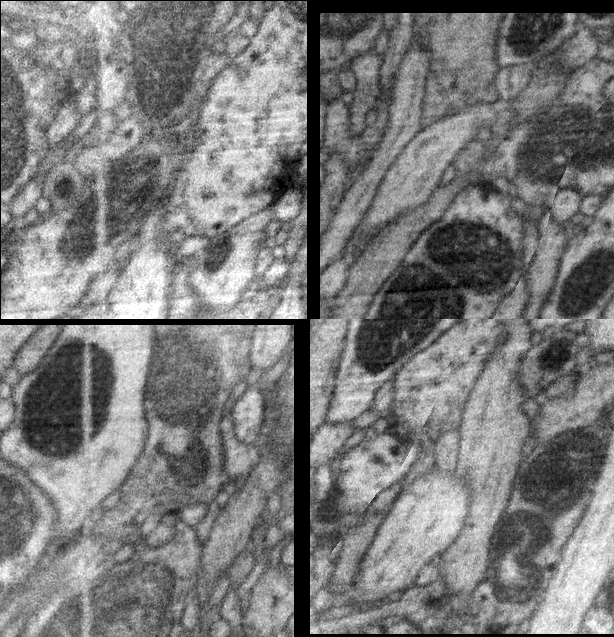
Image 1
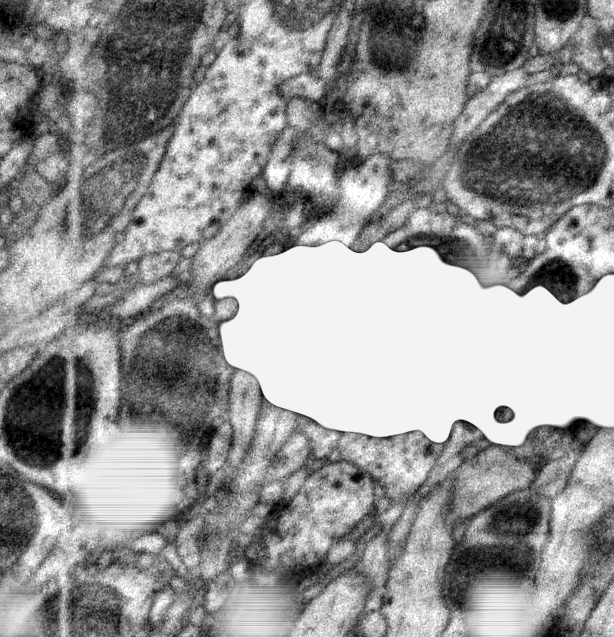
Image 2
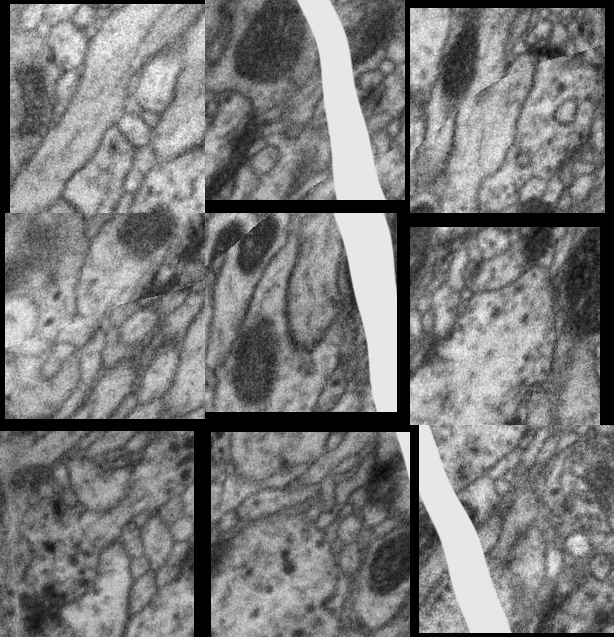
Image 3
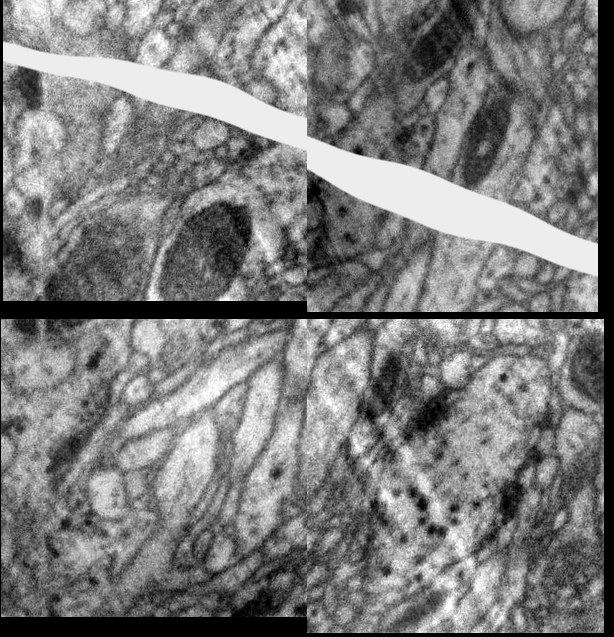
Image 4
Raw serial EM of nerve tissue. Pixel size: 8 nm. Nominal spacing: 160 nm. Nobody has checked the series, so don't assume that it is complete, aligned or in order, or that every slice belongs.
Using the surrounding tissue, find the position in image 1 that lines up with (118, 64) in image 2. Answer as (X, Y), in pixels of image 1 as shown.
(143, 48)

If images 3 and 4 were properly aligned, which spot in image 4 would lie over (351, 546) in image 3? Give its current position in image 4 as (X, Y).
(351, 604)

